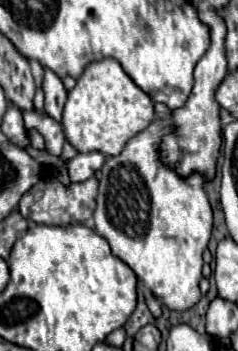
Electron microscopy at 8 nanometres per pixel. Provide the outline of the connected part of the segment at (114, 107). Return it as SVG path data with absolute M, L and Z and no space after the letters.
M101 59L89 63L83 75L77 79L77 85L69 91L61 123L67 141L79 153L99 151L109 157L119 155L125 143L143 131L153 119L155 111L151 97L131 81L117 61Z

